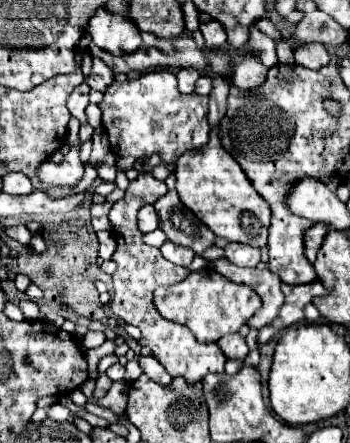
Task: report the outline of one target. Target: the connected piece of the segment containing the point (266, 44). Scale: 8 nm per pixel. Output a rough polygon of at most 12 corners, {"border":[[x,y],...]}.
{"border":[[250,25],[250,45],[262,51],[260,61],[274,67],[276,43]]}

